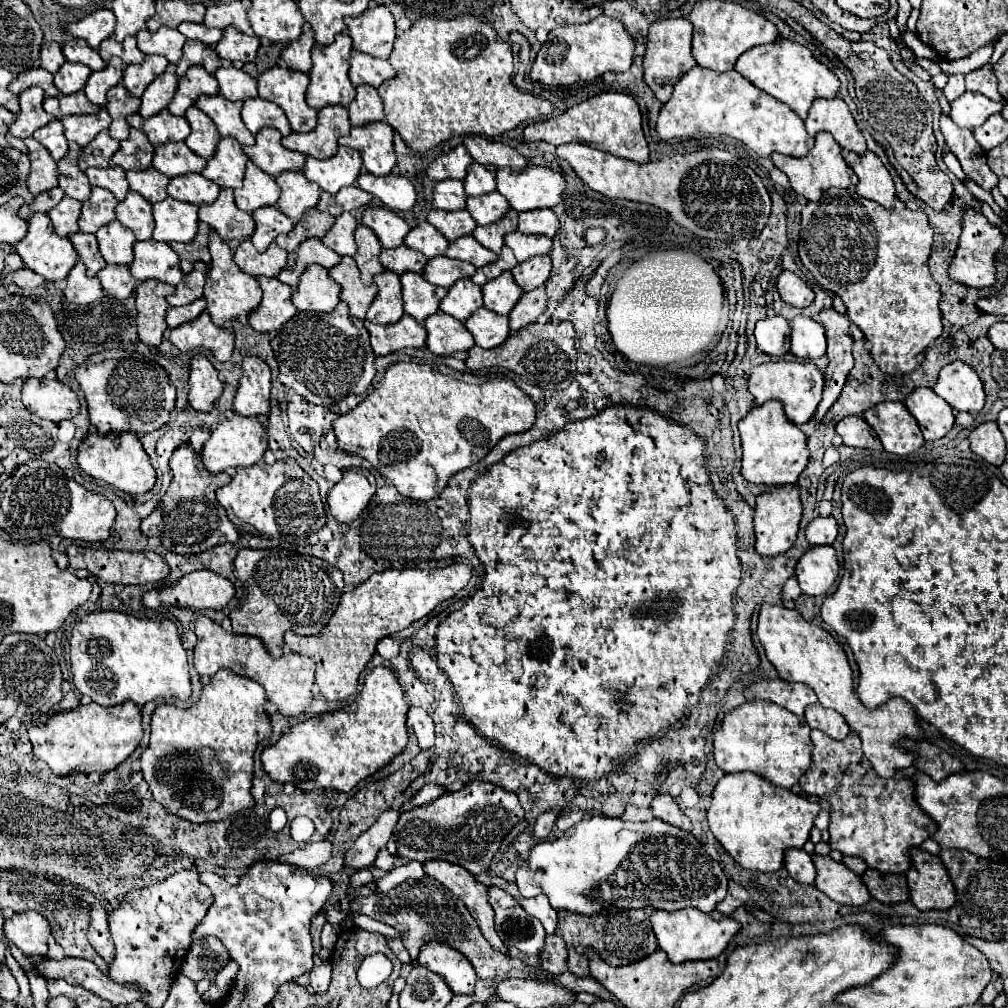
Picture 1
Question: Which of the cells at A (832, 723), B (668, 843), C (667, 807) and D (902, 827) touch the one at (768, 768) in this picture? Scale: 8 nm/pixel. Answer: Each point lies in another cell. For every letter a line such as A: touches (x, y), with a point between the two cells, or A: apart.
A: touches (806, 723)
B: apart
C: apart
D: touches (810, 756)

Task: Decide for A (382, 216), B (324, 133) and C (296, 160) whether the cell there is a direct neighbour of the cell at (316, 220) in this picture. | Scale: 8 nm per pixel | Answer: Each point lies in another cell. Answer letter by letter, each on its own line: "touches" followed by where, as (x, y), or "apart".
A: apart
B: apart
C: apart

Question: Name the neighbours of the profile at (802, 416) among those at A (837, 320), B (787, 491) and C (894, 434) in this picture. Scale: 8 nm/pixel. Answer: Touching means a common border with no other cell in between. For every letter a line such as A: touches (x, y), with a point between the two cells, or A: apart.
A: touches (821, 395)
B: apart
C: apart

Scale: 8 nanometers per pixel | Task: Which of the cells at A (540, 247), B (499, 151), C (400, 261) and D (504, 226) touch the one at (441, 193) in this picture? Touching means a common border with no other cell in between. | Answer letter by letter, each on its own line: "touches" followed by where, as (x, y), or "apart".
A: apart
B: apart
C: apart
D: apart

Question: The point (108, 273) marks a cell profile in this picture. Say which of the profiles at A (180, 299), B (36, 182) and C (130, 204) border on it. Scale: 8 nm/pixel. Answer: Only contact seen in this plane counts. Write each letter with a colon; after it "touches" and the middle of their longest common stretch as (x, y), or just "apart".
A: apart
B: apart
C: apart

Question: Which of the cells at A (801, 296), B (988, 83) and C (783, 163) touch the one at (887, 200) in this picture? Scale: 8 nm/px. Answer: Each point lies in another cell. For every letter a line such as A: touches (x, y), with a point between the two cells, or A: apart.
A: apart
B: apart
C: touches (850, 167)

